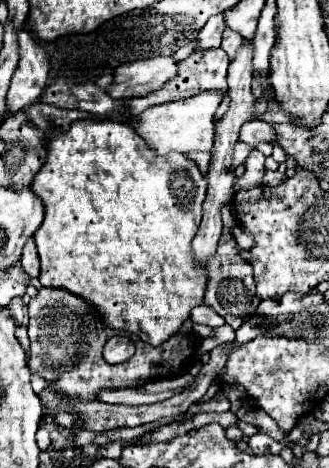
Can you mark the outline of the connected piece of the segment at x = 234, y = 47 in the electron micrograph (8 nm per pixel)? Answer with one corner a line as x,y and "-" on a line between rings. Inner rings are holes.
225,28
225,32
223,32
223,44
221,44
221,48
227,52
229,60
233,60
233,58
237,56
237,50
241,48
241,44
243,44
243,42
245,42
245,38
243,38
241,34
233,32
231,28

